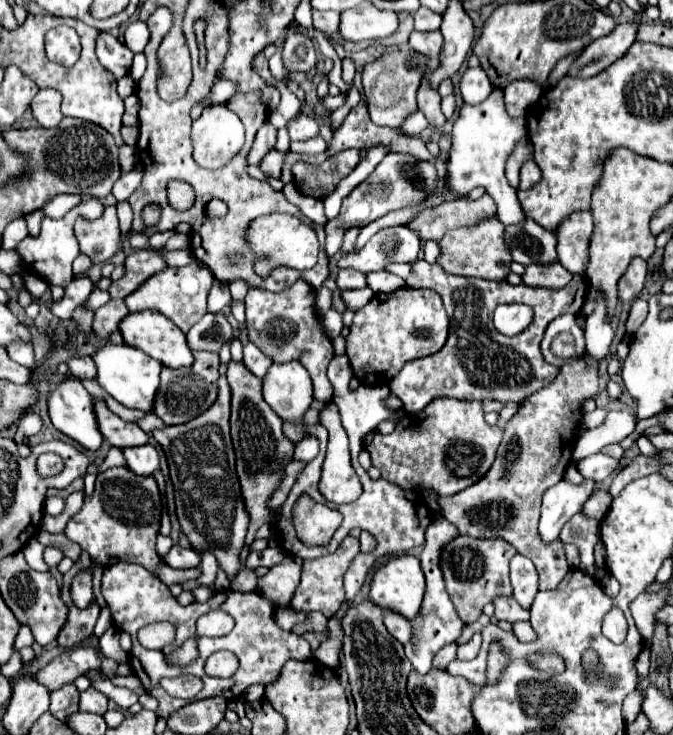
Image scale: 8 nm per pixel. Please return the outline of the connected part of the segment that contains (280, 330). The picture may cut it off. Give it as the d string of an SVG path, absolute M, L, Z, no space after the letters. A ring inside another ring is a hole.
M299 278L291 287L279 293L271 293L265 289L249 289L245 303L249 341L257 345L263 353L267 353L275 363L299 361L313 379L315 399L321 403L329 403L333 397L333 387L327 379L327 365L333 357L333 345L323 331L321 319L315 313L315 289Z

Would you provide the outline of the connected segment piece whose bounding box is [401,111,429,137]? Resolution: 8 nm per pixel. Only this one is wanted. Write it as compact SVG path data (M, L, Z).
M417 111L417 113L413 113L403 125L401 125L401 131L405 131L405 133L411 133L413 137L415 135L419 135L423 129L427 128L427 117L421 111Z

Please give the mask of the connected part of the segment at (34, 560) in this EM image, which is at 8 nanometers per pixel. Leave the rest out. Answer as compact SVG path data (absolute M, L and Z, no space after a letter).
M33 538L25 545L23 555L35 571L49 571L47 563L43 561L43 545L37 539Z

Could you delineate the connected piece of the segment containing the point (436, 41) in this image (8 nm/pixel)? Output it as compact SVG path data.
M413 31L411 39L409 39L409 47L427 57L427 65L431 71L435 71L439 67L439 53L443 47L443 37L439 31L431 31L431 33Z

